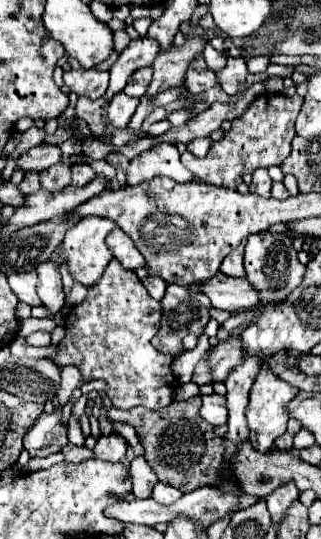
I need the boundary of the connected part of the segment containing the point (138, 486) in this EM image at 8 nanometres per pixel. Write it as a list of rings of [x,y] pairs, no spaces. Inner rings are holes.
[[[135,458],[129,468],[133,480],[133,494],[135,498],[151,498],[151,490],[157,484],[155,472],[149,468],[145,458]]]

